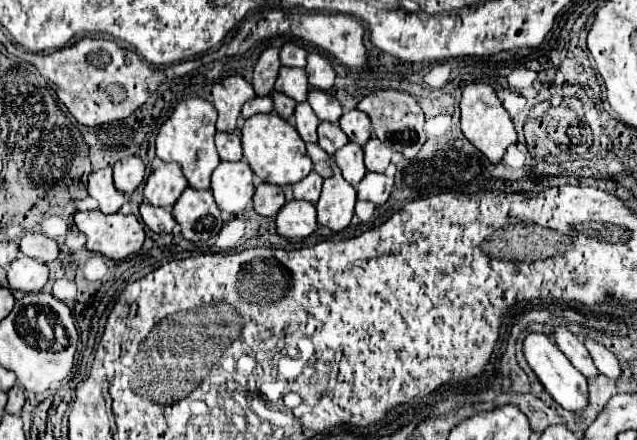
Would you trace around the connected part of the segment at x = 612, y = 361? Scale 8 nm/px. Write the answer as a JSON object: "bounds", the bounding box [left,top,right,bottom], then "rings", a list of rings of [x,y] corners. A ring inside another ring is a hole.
{"bounds":[583,338,621,380],"rings":[[[585,338],[583,344],[587,346],[595,366],[597,366],[597,370],[601,374],[605,374],[611,380],[617,380],[621,376],[621,366],[619,366],[619,360],[615,358],[615,354],[611,354],[605,346],[601,346],[601,344],[597,344],[597,342],[589,340],[589,338]]]}

